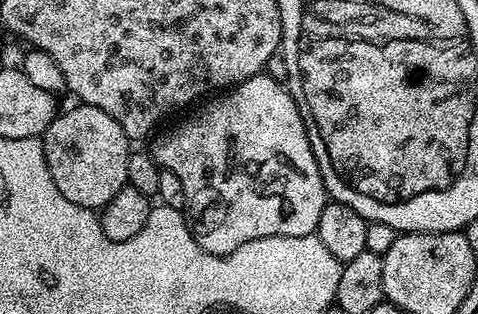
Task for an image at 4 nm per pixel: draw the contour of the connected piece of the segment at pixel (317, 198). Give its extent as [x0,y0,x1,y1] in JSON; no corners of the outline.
[149,72,329,254]

